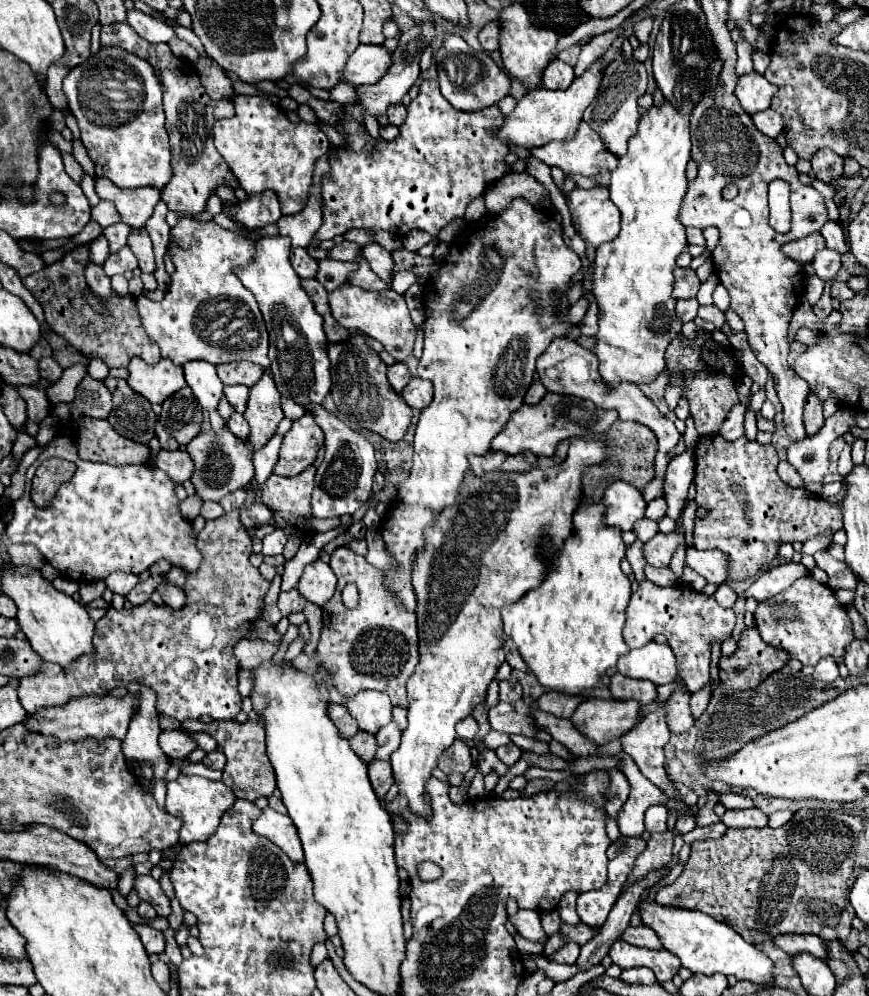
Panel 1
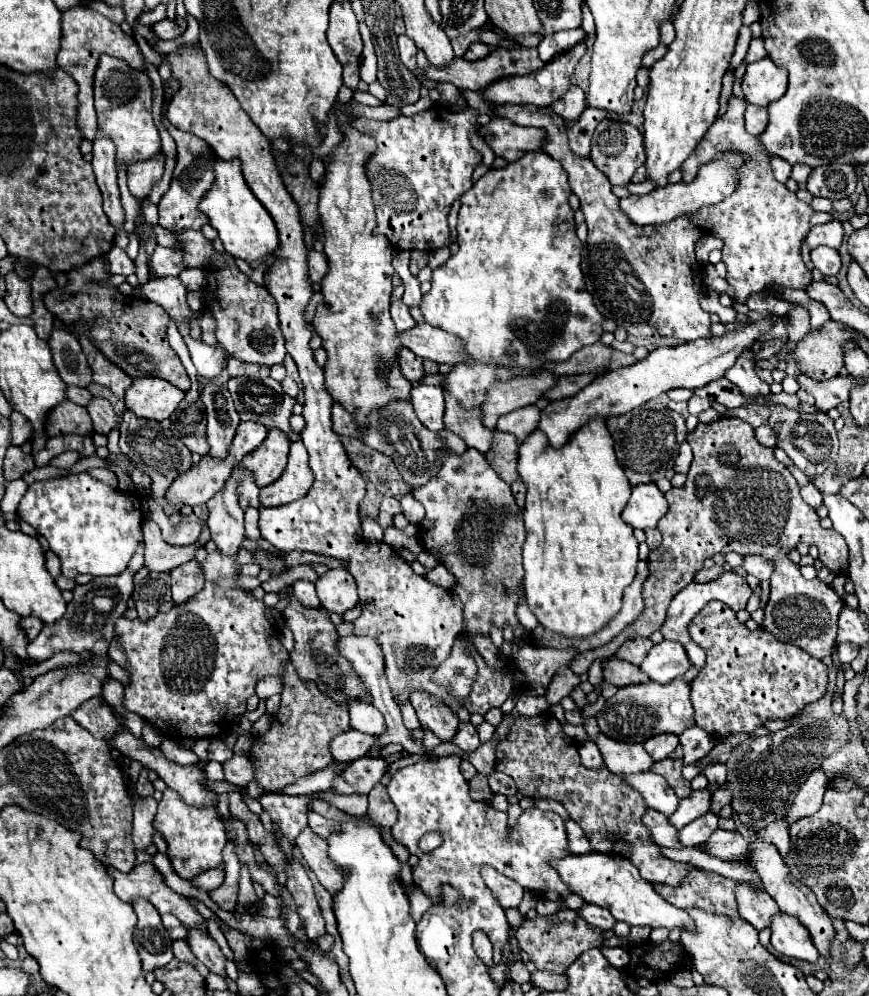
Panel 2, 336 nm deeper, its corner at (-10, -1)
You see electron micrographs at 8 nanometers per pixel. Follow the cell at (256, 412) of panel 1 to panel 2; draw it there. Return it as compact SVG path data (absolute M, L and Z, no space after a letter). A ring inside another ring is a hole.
M269 429L269 437L259 445L259 449L251 451L243 457L243 465L255 475L255 483L265 487L281 477L287 465L289 453L289 437L281 429Z

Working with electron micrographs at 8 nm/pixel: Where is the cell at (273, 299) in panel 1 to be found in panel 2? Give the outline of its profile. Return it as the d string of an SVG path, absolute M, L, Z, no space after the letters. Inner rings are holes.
M219 159L215 163L215 175L217 175L215 187L207 191L207 195L203 197L203 205L199 205L199 209L209 217L211 227L217 229L225 251L247 263L261 261L263 255L275 253L279 245L277 227L273 223L273 217L267 213L267 209L261 205L261 201L253 195L253 191L245 183L239 161Z

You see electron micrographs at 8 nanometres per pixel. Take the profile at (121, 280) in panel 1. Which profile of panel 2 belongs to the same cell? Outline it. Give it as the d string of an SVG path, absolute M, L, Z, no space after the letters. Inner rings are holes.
M117 245L111 247L111 251L105 255L107 263L109 263L109 271L111 273L119 273L119 275L131 275L135 273L135 263L129 259L129 255L125 251L121 251Z

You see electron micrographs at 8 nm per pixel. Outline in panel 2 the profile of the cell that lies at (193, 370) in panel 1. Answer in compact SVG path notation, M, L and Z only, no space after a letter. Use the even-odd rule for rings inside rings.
M186 322L182 323L178 330L182 335L185 344L191 353L191 359L197 367L197 373L205 379L205 381L213 381L221 369L223 369L223 347L209 347L201 341L191 339L189 334L189 327Z

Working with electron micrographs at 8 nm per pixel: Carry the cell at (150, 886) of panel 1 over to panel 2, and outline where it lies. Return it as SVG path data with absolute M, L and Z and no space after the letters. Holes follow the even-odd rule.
M187 927L187 943L195 957L211 971L217 975L225 975L225 955L221 953L219 945L215 939L209 937L209 931L199 929L199 927Z

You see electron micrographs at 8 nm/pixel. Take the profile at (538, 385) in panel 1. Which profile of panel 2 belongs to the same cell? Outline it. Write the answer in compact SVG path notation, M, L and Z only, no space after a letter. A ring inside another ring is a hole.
M527 405L521 409L515 409L507 415L501 415L497 421L497 431L505 431L505 433L513 433L519 441L523 441L529 433L535 431L537 421L539 421L539 409L535 405Z

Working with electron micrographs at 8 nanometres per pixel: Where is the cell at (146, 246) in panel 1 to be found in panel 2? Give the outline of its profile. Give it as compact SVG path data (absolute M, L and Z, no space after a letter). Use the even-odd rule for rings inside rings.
M177 277L151 279L143 287L139 287L137 291L145 299L159 303L169 313L169 317L175 319L177 323L181 319L191 319L191 309L187 307L187 301L185 301L187 289Z

